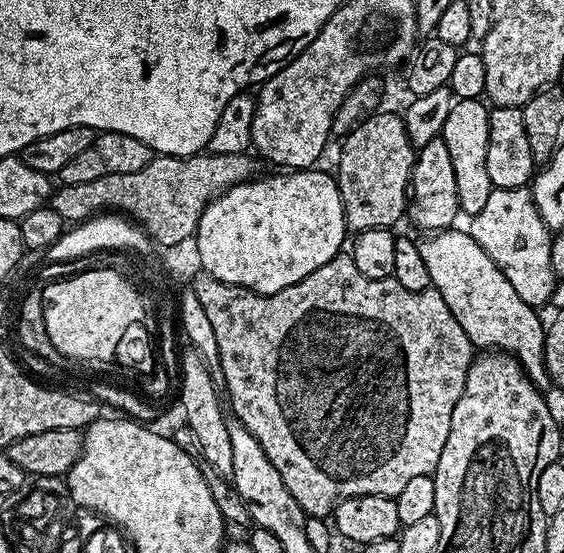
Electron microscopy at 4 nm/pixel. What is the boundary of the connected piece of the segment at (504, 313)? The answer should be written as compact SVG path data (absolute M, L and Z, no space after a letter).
M452 226L446 230L440 230L428 235L428 240L418 241L421 258L425 261L425 267L429 269L431 287L436 288L445 298L445 306L453 310L453 318L461 322L461 330L469 334L469 342L479 350L502 350L506 355L515 357L518 360L531 383L536 386L543 386L548 383L547 371L545 370L545 327L544 317L539 317L540 313L518 296L517 290L509 286L509 278L501 274L497 262L477 246L477 242L471 236L470 231L458 232L458 227Z

